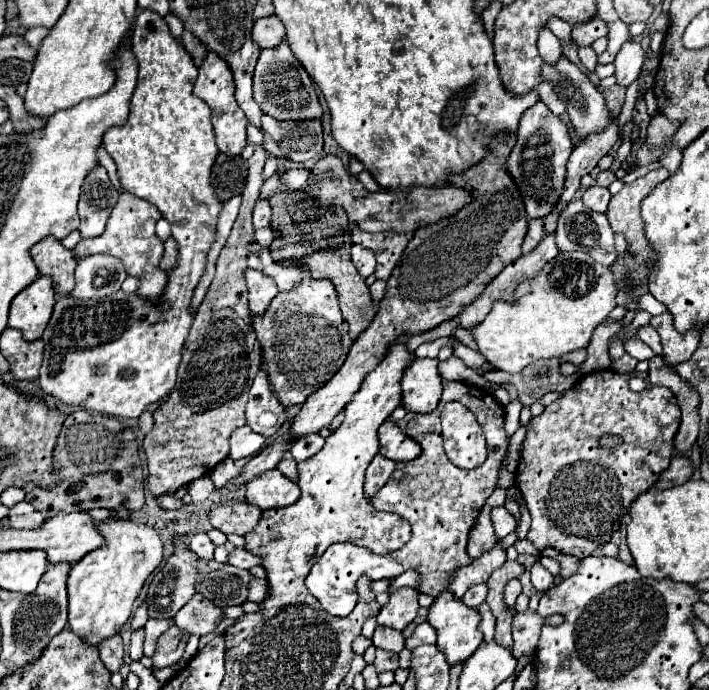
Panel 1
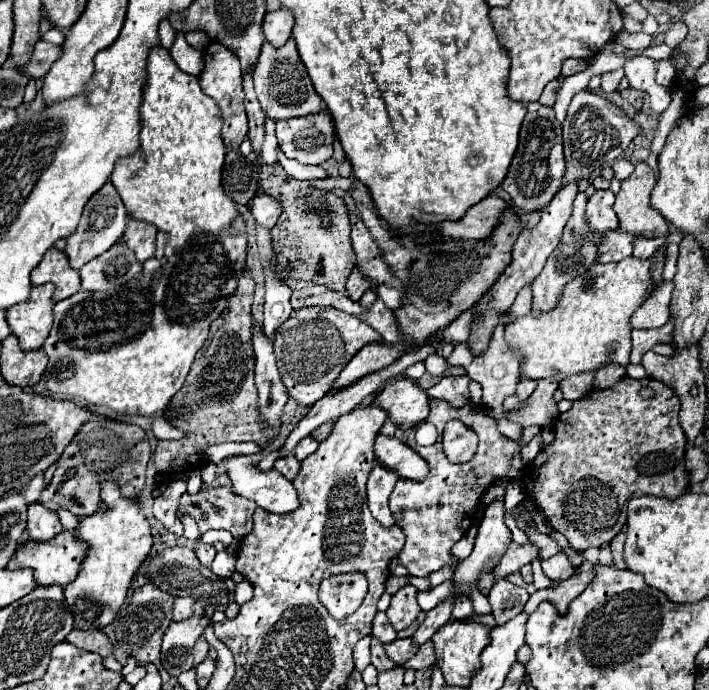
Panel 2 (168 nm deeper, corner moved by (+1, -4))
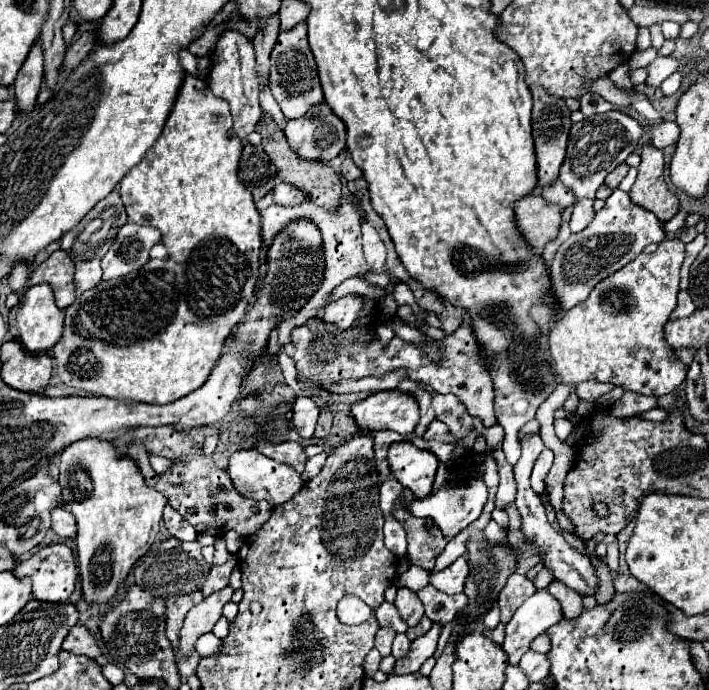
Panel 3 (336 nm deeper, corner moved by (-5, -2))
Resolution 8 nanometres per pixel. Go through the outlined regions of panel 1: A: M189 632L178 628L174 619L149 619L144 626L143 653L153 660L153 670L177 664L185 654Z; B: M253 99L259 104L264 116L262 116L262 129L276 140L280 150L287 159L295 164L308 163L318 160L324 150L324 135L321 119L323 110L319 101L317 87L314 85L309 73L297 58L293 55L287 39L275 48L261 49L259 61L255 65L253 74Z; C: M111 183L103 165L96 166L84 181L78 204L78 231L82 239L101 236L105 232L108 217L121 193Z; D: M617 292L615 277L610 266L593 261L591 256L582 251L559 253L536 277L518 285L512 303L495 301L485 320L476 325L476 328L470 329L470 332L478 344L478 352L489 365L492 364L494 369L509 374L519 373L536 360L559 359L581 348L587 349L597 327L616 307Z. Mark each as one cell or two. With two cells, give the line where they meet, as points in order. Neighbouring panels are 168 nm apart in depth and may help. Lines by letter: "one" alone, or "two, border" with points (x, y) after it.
A: two, border (173, 623), (158, 637), (152, 657)
B: two, border (264, 114), (266, 113), (279, 120), (319, 119)
C: one
D: one

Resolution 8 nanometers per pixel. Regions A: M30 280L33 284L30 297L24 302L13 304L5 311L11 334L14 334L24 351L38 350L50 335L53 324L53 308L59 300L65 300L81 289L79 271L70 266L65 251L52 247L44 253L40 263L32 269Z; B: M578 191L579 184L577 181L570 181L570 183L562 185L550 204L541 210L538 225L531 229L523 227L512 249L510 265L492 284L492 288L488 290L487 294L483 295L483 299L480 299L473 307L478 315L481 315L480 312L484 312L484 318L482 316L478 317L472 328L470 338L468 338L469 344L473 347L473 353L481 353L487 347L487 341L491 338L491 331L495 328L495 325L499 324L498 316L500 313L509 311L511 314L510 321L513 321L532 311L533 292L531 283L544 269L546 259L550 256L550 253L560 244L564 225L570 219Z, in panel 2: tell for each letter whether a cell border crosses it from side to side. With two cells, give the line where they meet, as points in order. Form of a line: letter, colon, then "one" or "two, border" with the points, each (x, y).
A: two, border (33, 286), (50, 282), (54, 286), (51, 298), (55, 302)
B: two, border (530, 283), (515, 296), (509, 310)

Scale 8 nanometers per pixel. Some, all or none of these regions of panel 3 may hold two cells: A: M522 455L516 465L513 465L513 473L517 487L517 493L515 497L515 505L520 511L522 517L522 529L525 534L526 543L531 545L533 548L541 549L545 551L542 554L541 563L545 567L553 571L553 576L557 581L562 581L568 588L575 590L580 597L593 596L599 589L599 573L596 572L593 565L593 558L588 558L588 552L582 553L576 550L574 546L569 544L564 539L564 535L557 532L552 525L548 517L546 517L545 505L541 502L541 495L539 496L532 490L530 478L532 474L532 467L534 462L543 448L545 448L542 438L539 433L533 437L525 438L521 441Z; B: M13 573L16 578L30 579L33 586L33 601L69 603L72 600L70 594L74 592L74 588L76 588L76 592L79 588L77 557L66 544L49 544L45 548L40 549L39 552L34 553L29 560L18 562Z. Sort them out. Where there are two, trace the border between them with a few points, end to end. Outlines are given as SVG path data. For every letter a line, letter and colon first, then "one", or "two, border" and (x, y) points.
A: one
B: one

